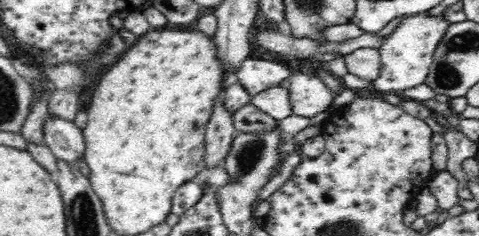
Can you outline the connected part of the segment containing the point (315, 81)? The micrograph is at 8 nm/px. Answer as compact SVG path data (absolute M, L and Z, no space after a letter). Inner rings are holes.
M314 70L295 71L289 76L290 102L295 115L311 118L327 110L333 92Z

